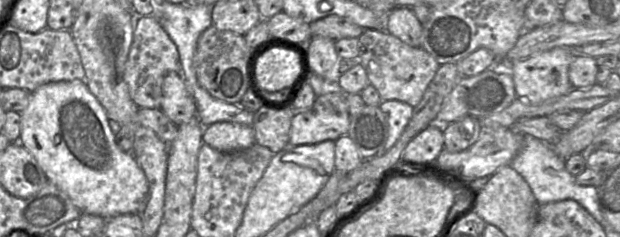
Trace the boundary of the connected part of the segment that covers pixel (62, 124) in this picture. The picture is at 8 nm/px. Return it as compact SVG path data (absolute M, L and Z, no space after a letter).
M84 80L50 82L39 86L36 90L30 93L28 105L22 112L20 112L20 116L21 130L19 143L36 159L49 182L64 192L82 214L97 215L104 219L110 219L118 215L141 214L144 211L149 195L147 178L132 152L124 152L117 146L115 135L110 129L106 112L97 98L90 92Z

